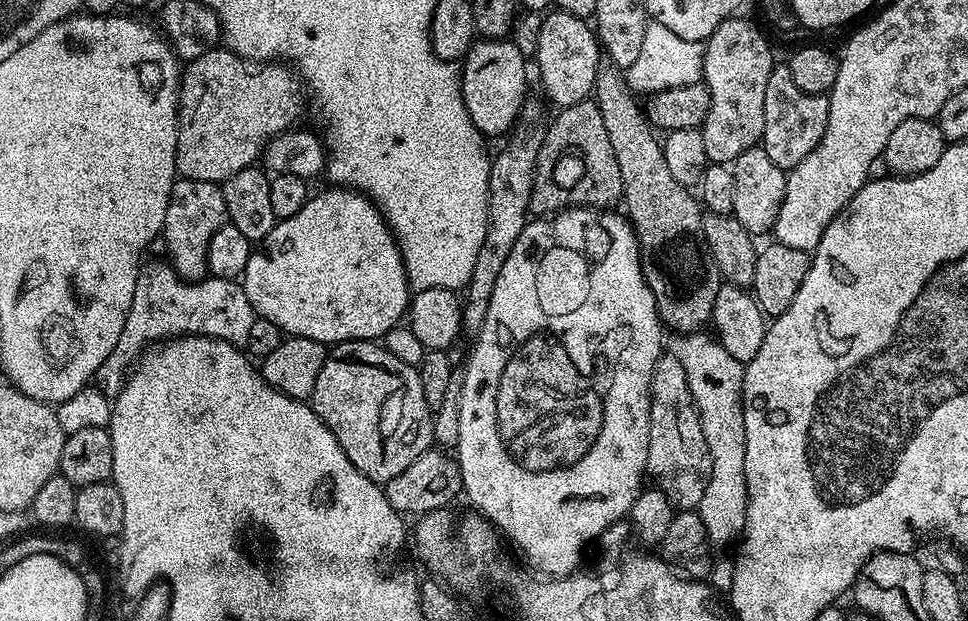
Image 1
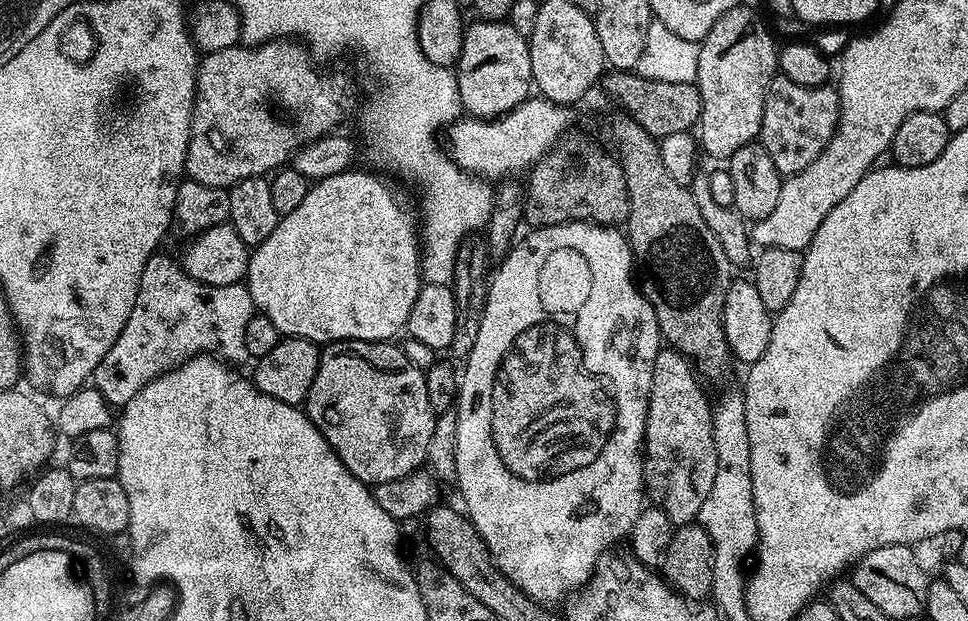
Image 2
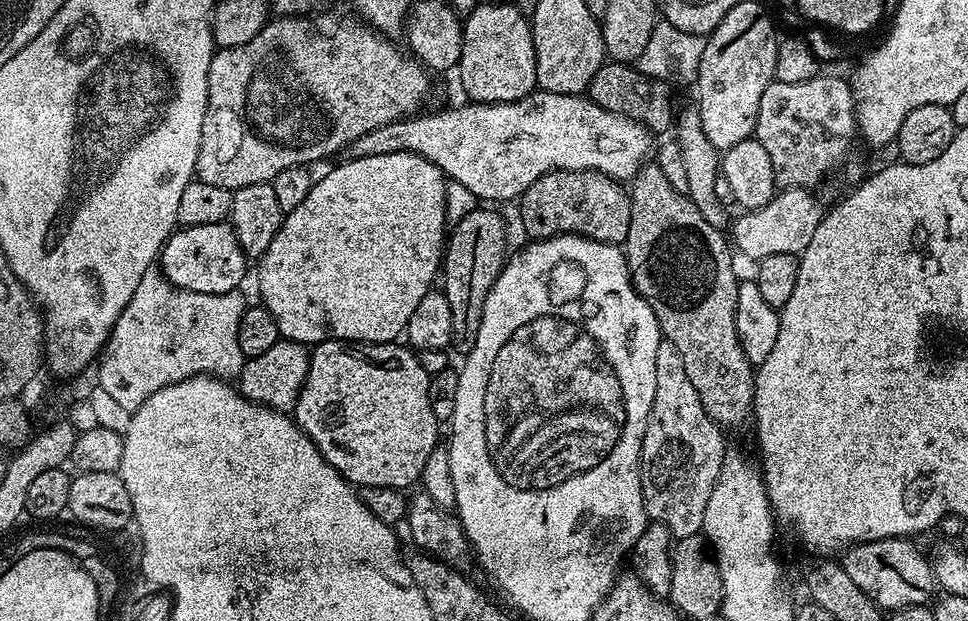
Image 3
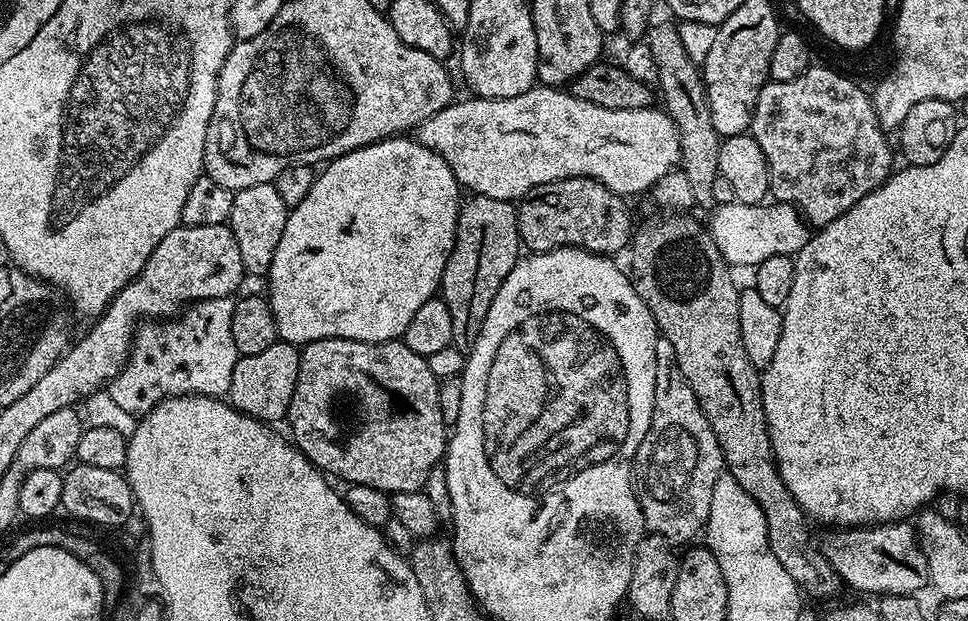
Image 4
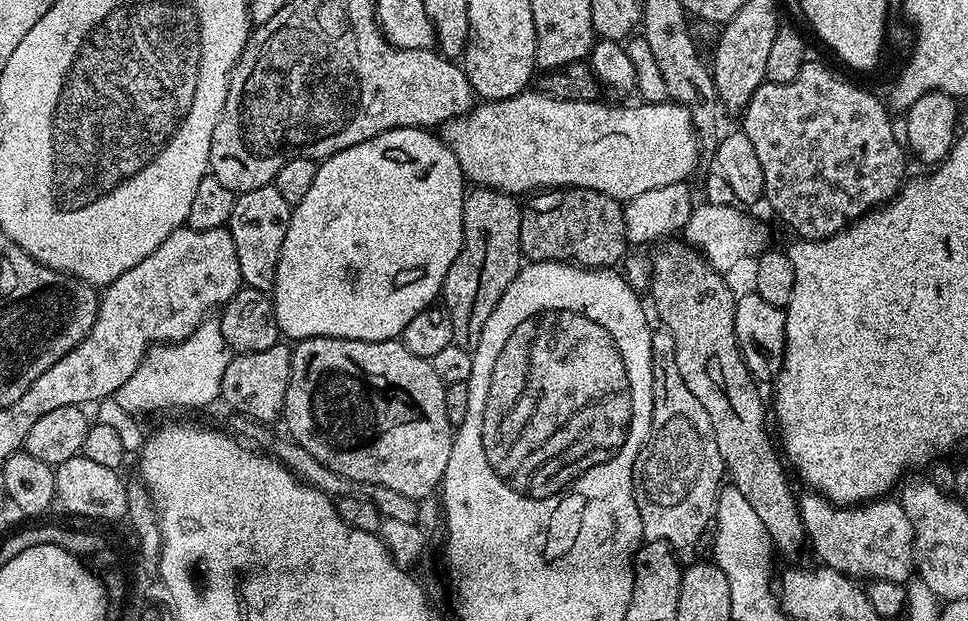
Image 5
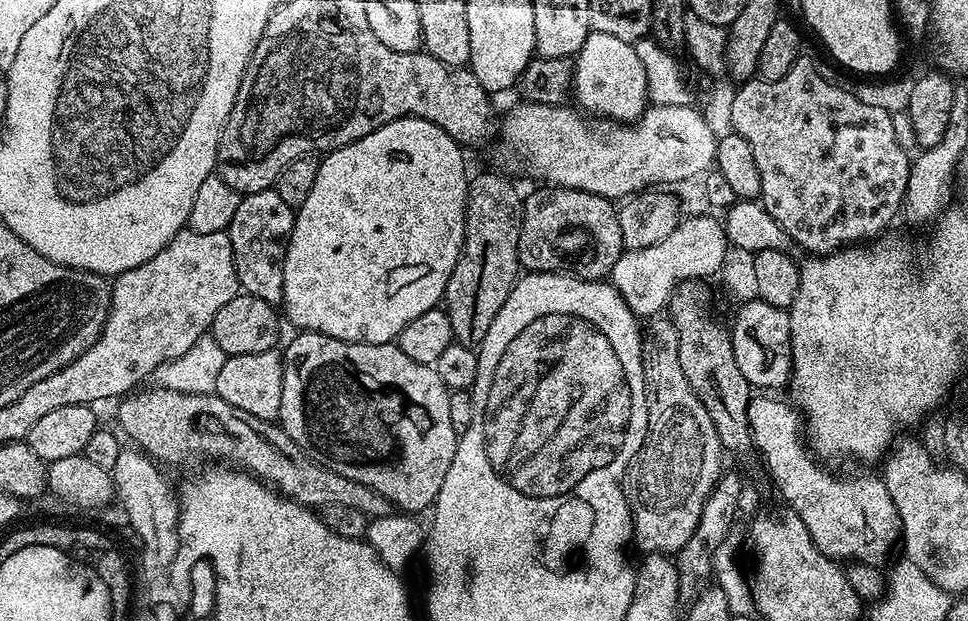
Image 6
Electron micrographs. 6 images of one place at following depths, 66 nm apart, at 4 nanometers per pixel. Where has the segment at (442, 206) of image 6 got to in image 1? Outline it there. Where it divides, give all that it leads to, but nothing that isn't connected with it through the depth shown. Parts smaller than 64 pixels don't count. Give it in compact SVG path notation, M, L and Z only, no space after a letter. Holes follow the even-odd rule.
M343 186L309 195L298 214L277 220L270 234L253 247L242 285L259 319L274 322L288 336L314 338L325 346L343 340L379 341L405 319L410 303L404 256L388 221L364 193Z

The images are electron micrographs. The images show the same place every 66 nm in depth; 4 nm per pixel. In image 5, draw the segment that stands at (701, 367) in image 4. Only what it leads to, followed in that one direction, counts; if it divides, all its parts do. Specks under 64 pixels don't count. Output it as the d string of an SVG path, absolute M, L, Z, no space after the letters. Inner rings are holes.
M672 238L661 243L656 250L650 256L650 293L652 292L652 304L656 307L656 316L664 323L661 324L663 331L669 332L674 338L678 374L682 374L682 382L686 382L690 394L698 398L702 410L706 410L710 417L710 426L714 426L714 442L718 442L718 454L722 454L724 470L731 487L737 488L742 498L746 498L746 502L750 502L750 506L758 513L758 518L762 518L762 526L771 547L777 553L780 551L792 556L806 544L800 501L797 493L792 493L792 488L788 485L790 472L778 451L777 441L773 433L772 436L768 433L768 424L764 421L766 400L760 397L761 385L750 374L738 346L734 330L737 293L732 292L731 286L724 281L727 280L725 273L714 270L714 266L710 266L691 244Z

